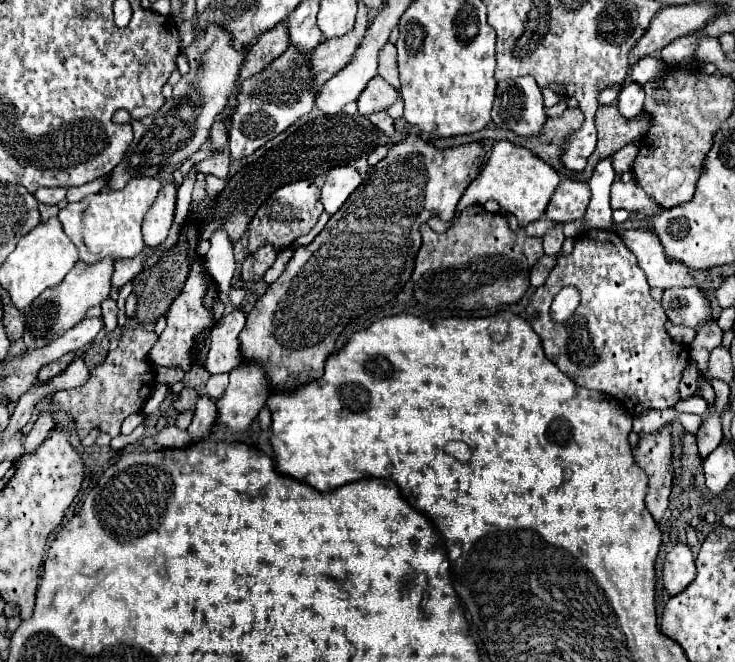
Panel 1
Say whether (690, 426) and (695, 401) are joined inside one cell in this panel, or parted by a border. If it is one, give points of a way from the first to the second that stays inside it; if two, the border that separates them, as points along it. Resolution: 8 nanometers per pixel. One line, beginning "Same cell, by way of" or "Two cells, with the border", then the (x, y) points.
Two cells, with the border (681, 412), (697, 415), (704, 419)

